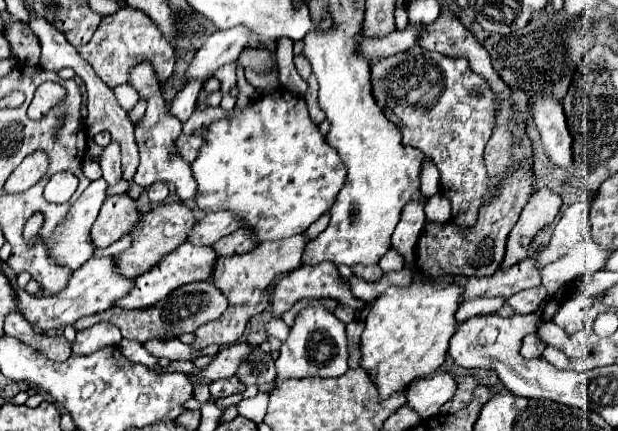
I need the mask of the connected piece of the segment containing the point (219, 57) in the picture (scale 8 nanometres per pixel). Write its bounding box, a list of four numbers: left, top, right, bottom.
[185,24,253,82]

